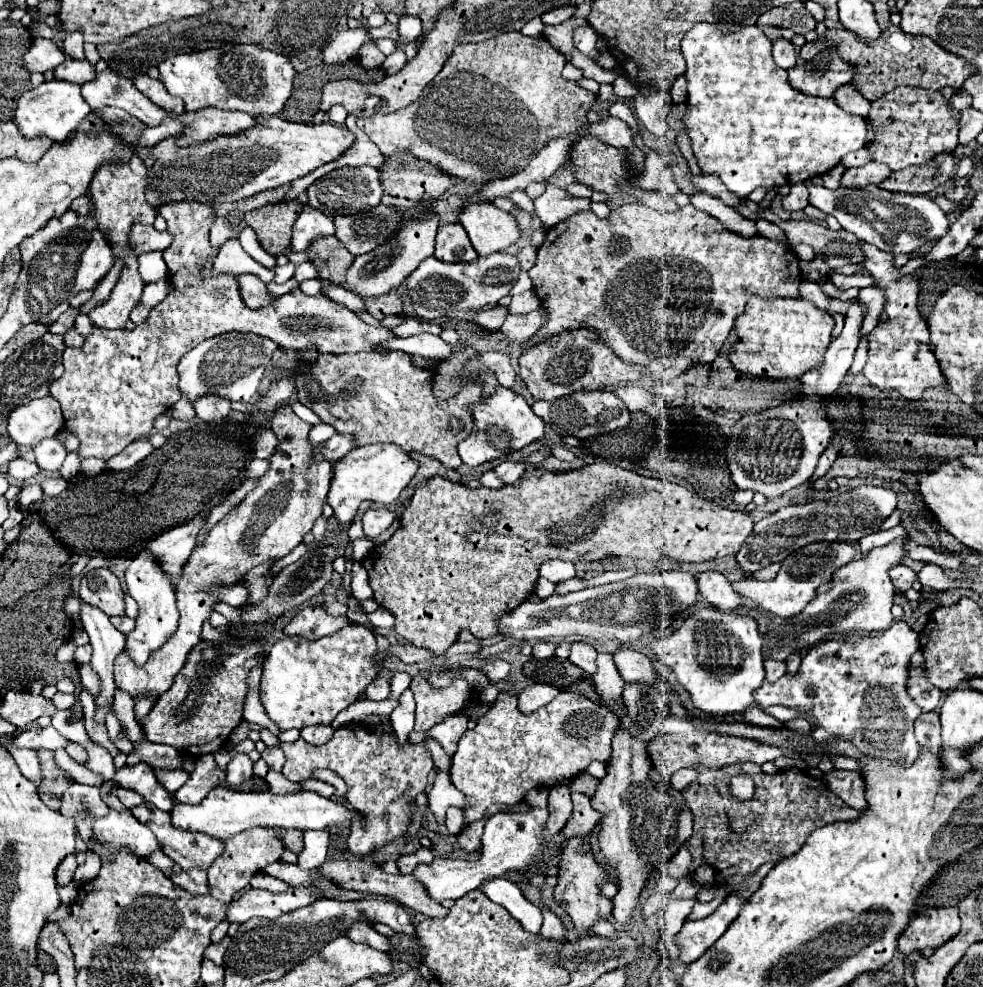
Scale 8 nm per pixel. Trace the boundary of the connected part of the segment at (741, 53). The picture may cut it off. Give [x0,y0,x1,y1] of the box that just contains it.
[682,22,868,198]

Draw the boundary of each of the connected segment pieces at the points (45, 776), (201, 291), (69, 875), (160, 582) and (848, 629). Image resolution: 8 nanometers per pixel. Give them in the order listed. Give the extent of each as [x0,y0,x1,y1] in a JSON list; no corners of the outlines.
[[36,750,72,808],[50,200,394,460],[56,854,78,886],[126,550,178,666],[762,538,906,662]]

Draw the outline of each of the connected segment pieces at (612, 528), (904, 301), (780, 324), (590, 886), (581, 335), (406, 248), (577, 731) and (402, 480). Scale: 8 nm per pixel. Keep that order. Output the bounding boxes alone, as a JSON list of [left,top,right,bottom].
[[362,462,752,656],[860,242,946,402],[728,298,834,380],[554,794,612,936],[518,328,644,400],[340,212,438,296],[450,692,618,826],[326,444,418,532]]

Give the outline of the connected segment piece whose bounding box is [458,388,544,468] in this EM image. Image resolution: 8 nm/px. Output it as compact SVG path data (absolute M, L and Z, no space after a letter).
M498 388L496 394L488 400L482 400L480 406L474 404L472 412L476 418L476 428L470 434L470 438L466 438L464 442L458 444L458 454L460 454L462 462L470 468L496 460L496 458L504 456L506 452L520 450L524 446L544 438L542 418L538 418L532 412L532 408L528 406L528 402L522 396L518 396L516 392L512 392L510 388Z

